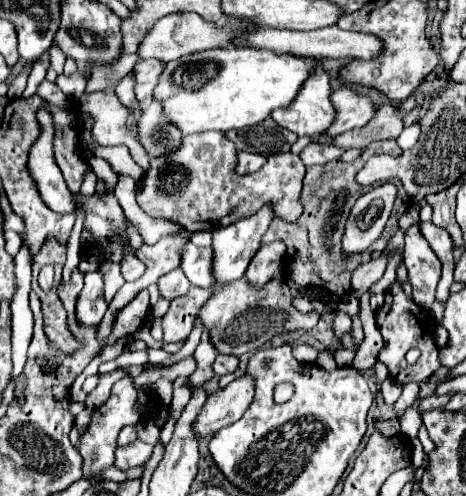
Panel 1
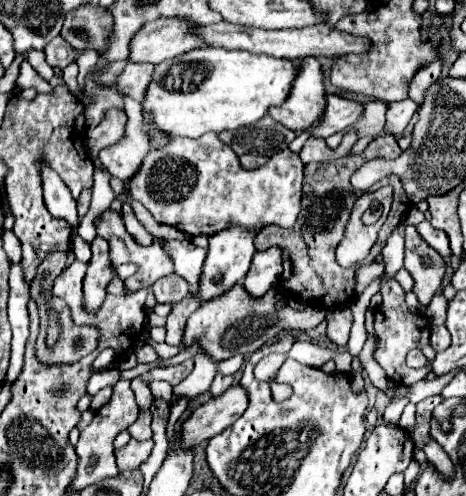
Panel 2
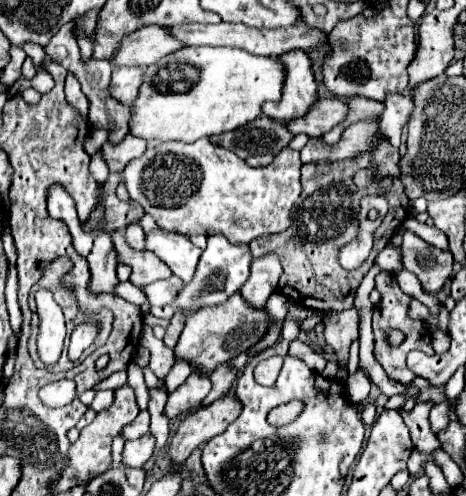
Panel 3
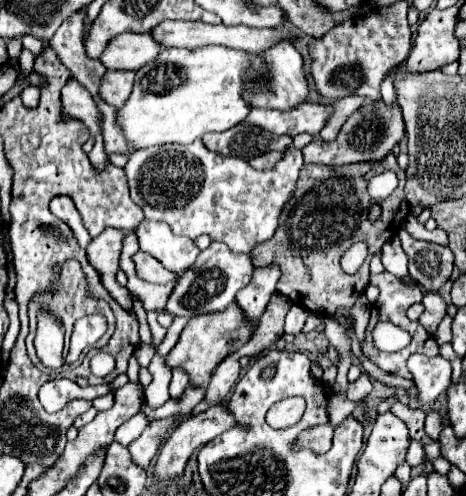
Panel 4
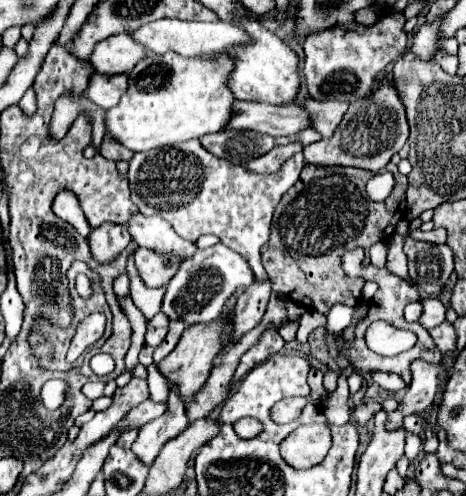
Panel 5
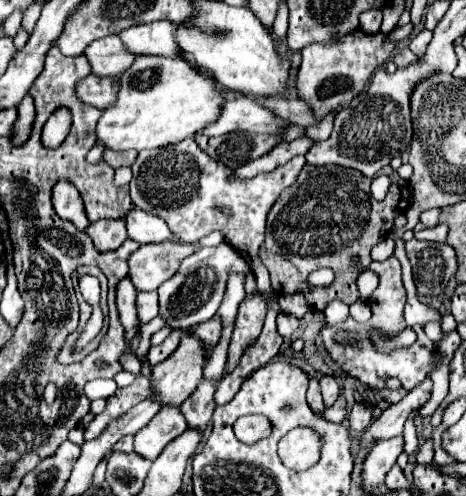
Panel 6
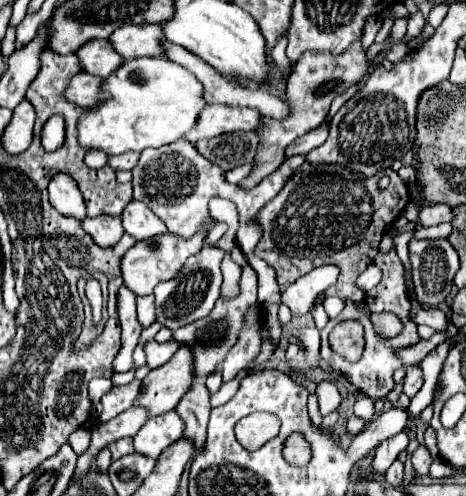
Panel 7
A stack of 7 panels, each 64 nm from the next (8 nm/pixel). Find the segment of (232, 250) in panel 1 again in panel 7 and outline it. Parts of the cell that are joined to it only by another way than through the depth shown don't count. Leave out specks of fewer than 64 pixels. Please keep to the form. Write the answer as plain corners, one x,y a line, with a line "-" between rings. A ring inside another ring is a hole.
204,246
196,256
190,256
188,262
182,266
176,278
166,280
156,286
154,298
156,298
156,320
170,328
176,330
180,326
186,326
198,318
204,318
212,312
218,296
220,296
220,286
222,286
222,272
220,272
220,262
224,258
224,252
214,246

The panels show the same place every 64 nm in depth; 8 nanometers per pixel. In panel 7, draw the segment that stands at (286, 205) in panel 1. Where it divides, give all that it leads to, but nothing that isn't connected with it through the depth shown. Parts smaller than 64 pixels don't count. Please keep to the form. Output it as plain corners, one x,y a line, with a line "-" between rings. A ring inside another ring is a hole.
176,140
172,144
160,146
160,148
148,148
142,152
138,166
132,170
134,174
134,200
142,200
150,206
150,210
166,224
166,228
182,238
192,238
200,228
214,226
214,220
208,214
208,202
212,196
222,196
226,200
232,200
240,214
240,228
238,228
238,246
248,256
248,264
258,272
258,302
260,304
280,304
280,288
276,282
276,272
272,266
268,266
262,258
256,258
254,246
258,244
262,230
254,222
256,212
272,200
282,186
290,180
290,176
296,172
296,168
304,162
304,156
292,156
286,158
286,162
270,174
266,180
262,180
256,188
244,190
234,184
228,184
224,178
224,170
208,162
204,156
198,154
194,144
186,140

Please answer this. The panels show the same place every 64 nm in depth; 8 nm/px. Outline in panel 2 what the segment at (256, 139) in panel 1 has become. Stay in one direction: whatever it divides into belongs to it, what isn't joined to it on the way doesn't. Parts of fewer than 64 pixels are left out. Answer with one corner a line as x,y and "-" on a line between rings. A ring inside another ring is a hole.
268,114
260,118
256,124
238,128
234,132
222,132
218,138
228,144
238,156
242,154
260,154
274,156
276,152
288,148
288,144
296,138
296,134
282,124
276,124

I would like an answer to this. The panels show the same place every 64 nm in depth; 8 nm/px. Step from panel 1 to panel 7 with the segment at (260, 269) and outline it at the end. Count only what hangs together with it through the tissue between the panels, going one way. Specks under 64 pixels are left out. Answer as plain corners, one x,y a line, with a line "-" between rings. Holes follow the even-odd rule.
248,314
248,320
244,324
244,330
236,342
236,346
228,352
224,364
222,364
222,382
234,380
238,372
252,370
256,364
256,356
260,352
260,336
258,336
258,316

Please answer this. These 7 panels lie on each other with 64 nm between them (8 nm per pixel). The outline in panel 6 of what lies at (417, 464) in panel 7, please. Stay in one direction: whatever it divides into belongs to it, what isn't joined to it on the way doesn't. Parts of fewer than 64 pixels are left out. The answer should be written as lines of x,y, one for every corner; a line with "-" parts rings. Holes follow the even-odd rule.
426,440
426,442
418,448
418,452
416,452
416,464
430,466
430,464
432,464
432,454
434,454
434,450
432,450
432,440

